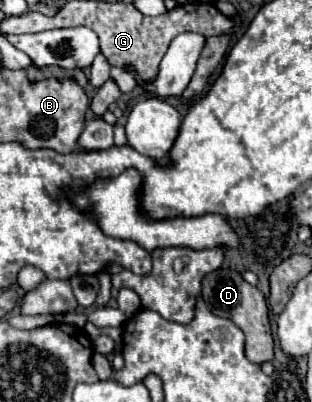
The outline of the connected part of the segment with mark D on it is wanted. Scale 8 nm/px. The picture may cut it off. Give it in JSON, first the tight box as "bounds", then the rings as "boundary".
{"bounds":[201,268,275,364],"boundary":[[[221,268],[221,270],[215,270],[215,272],[209,272],[205,278],[203,278],[203,292],[201,292],[201,298],[207,302],[209,310],[215,314],[215,316],[221,316],[221,318],[229,318],[233,320],[245,334],[245,356],[255,362],[255,364],[263,364],[263,362],[269,362],[273,360],[273,350],[275,350],[275,342],[273,342],[273,336],[271,336],[271,324],[269,324],[269,310],[267,310],[267,304],[265,304],[265,296],[263,292],[253,286],[253,284],[247,284],[239,272],[235,270],[229,270],[229,268]]]}

